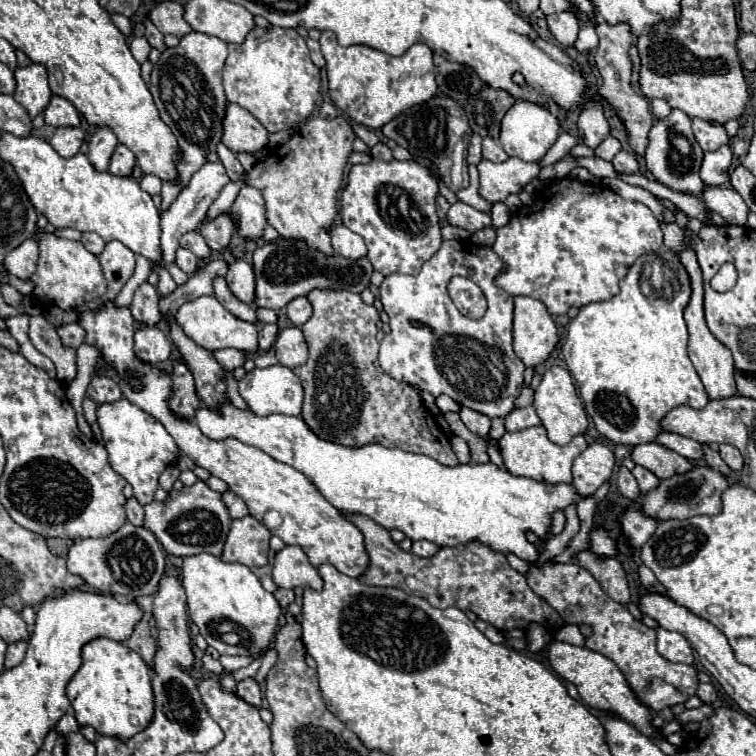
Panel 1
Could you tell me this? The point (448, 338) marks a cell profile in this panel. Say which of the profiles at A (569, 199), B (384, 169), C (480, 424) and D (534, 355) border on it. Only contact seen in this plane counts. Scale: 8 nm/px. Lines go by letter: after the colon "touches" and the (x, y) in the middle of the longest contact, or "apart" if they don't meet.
A: touches (499, 272)
B: touches (421, 265)
C: touches (477, 411)
D: touches (512, 336)

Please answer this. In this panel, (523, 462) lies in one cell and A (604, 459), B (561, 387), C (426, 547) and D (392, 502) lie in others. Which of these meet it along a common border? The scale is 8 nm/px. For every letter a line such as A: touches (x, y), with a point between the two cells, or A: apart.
A: touches (573, 461)
B: touches (555, 442)
C: apart
D: touches (537, 480)

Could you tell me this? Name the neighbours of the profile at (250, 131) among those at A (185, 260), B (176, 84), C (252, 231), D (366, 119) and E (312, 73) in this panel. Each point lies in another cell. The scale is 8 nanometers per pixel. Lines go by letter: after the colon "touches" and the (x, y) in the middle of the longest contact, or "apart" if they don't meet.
A: apart
B: touches (223, 121)
C: apart
D: apart
E: touches (251, 114)

